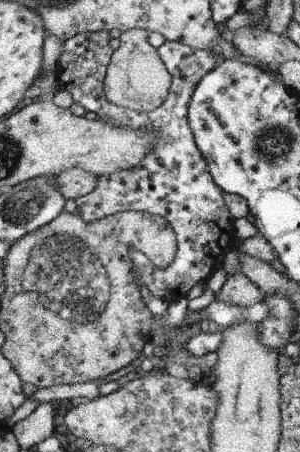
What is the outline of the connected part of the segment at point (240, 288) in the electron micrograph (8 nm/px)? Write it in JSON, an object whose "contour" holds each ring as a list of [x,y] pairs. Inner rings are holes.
{"contour":[[[238,272],[227,275],[224,284],[216,292],[215,299],[224,304],[232,304],[232,306],[248,306],[262,304],[264,295],[246,276]]]}

